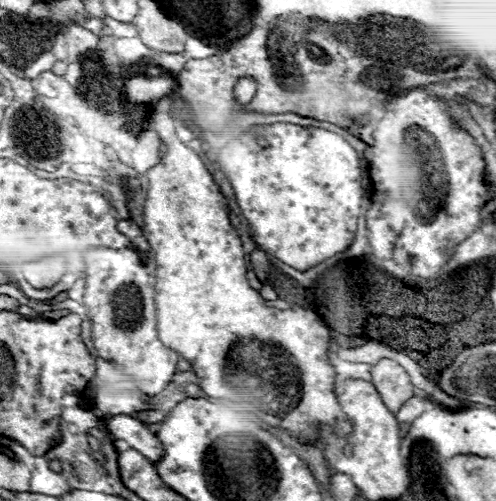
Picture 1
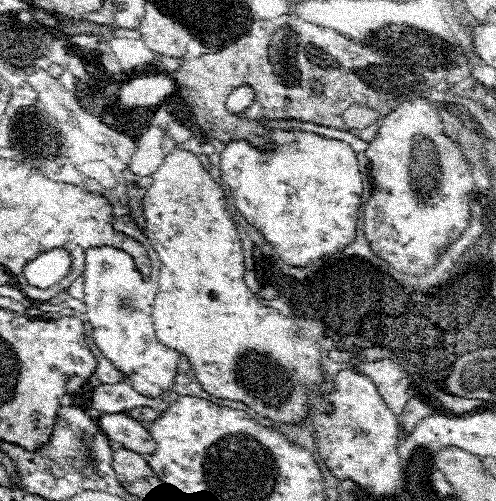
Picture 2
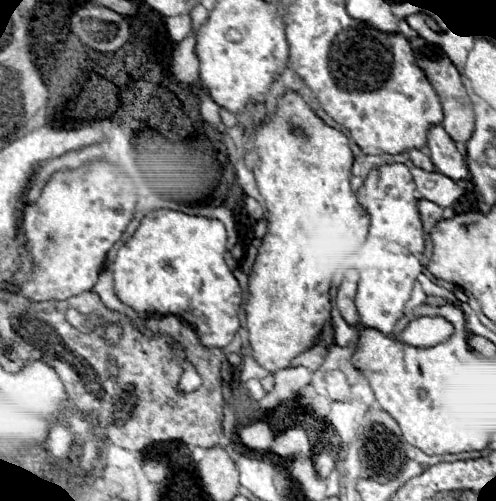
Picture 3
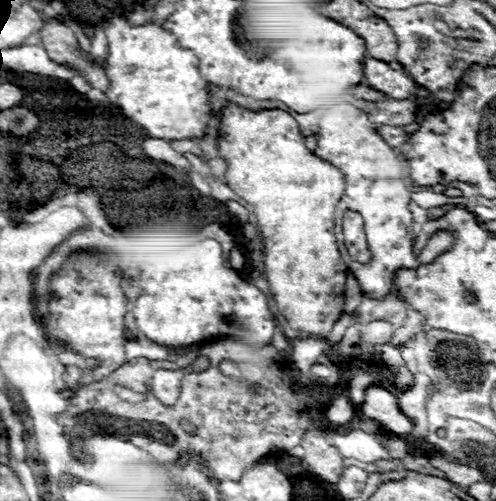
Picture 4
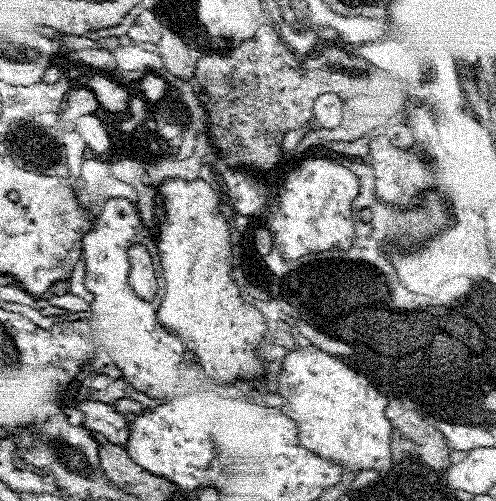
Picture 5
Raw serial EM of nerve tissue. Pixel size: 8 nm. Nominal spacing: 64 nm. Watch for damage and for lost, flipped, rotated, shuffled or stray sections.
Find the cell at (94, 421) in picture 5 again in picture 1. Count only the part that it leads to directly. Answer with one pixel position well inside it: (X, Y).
(139, 437)

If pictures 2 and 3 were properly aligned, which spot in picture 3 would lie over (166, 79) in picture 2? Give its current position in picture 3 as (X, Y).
(238, 440)

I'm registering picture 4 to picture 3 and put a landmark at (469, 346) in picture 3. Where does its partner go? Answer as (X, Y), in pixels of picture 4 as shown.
(488, 233)

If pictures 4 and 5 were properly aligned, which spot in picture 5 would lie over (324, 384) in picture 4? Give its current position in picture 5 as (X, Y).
(170, 118)

